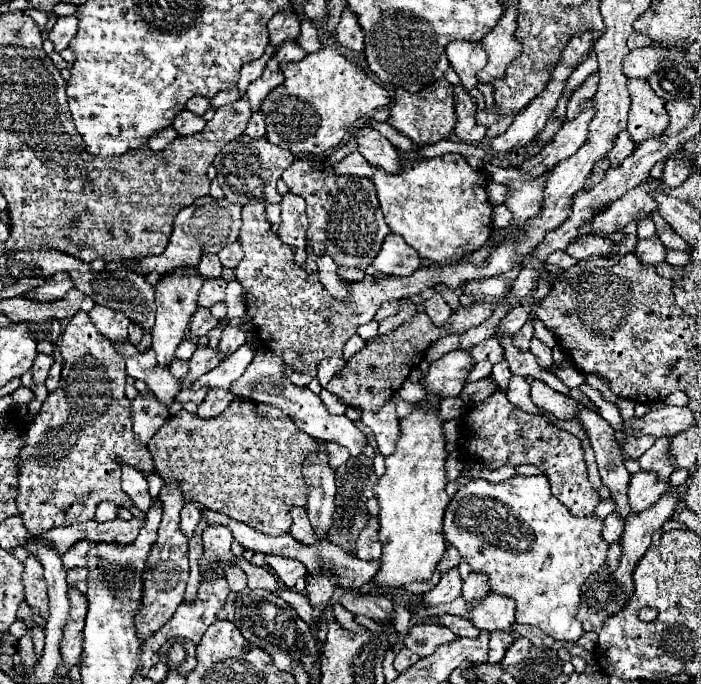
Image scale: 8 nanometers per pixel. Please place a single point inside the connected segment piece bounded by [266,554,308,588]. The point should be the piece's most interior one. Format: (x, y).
(289, 570)

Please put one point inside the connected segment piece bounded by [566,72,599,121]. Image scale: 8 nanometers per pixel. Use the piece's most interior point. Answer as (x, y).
(585, 91)

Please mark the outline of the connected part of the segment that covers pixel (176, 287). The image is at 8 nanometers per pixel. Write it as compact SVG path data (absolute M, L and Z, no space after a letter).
M178 268L176 272L162 276L156 286L156 324L152 328L152 346L156 350L156 358L160 366L168 366L174 360L176 348L186 338L186 328L190 316L198 308L198 290L202 288L204 278L198 274L196 268Z

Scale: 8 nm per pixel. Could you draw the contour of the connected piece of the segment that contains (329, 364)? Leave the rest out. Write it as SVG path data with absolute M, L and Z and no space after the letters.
M330 358L330 360L324 360L320 366L318 366L318 380L322 384L322 388L330 382L330 378L338 372L338 368L344 366L344 358Z

